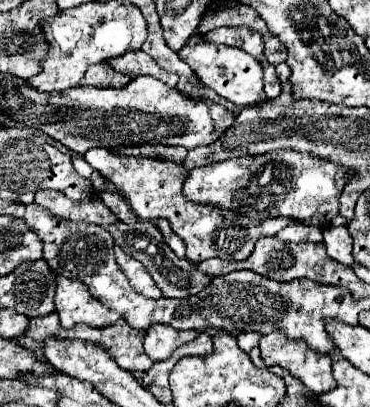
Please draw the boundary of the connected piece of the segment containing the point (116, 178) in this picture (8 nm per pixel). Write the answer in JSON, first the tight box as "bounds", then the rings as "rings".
{"bounds":[85,147,291,263],"rings":[[[99,147],[89,149],[85,153],[85,159],[93,169],[97,169],[107,181],[115,185],[115,189],[129,201],[131,209],[141,219],[167,217],[171,229],[185,241],[187,259],[193,263],[211,257],[219,257],[227,261],[247,259],[261,237],[271,237],[291,223],[289,217],[277,217],[277,219],[263,219],[261,223],[255,225],[241,215],[233,215],[231,211],[217,211],[217,207],[201,207],[197,203],[189,203],[181,195],[181,183],[185,181],[187,175],[181,175],[181,165],[175,163],[165,163],[161,159],[133,157],[133,155],[117,155]]]}

